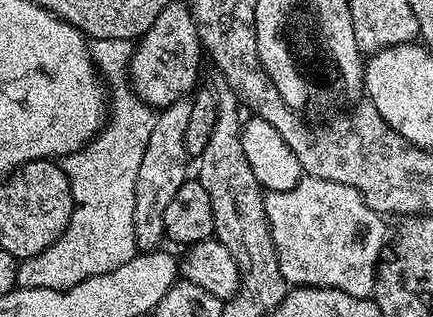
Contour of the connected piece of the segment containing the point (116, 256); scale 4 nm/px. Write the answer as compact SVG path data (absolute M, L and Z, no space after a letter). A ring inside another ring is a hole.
M106 37L91 40L90 46L92 60L110 100L106 122L86 146L63 156L62 166L72 194L72 216L54 245L17 266L16 281L22 287L67 291L90 277L126 265L126 261L138 254L134 237L134 185L138 185L138 169L142 166L157 112L132 90L128 63L134 50L133 40Z

